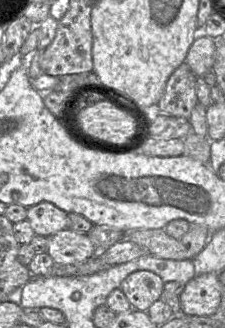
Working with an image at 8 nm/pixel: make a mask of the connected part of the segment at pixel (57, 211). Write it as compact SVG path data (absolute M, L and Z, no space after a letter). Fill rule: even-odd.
M50 202L27 208L27 221L36 235L44 237L68 228L68 214Z

